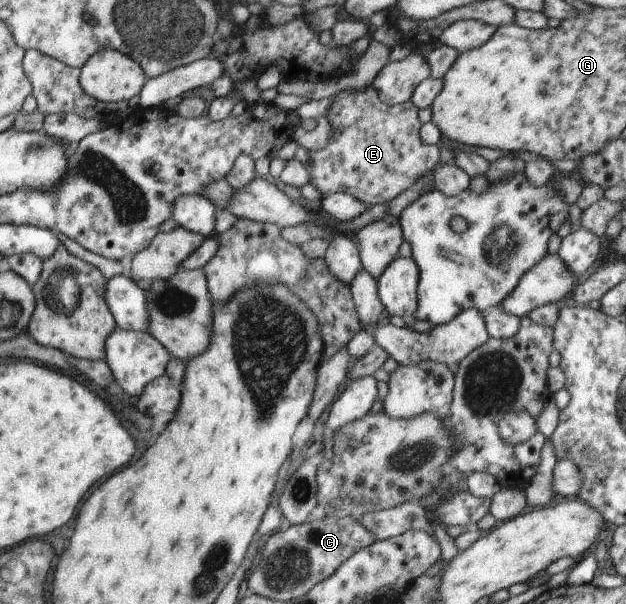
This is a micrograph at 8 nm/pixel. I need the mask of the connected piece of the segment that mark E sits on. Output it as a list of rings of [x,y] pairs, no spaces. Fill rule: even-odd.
[[[373,85],[362,91],[340,91],[334,97],[326,114],[326,119],[332,123],[334,136],[324,149],[307,151],[310,160],[306,166],[309,183],[320,192],[321,199],[344,191],[362,204],[386,204],[432,172],[440,161],[440,149],[436,145],[424,143],[420,137],[422,123],[419,120],[419,109],[411,99],[401,104],[388,105],[380,99]]]

